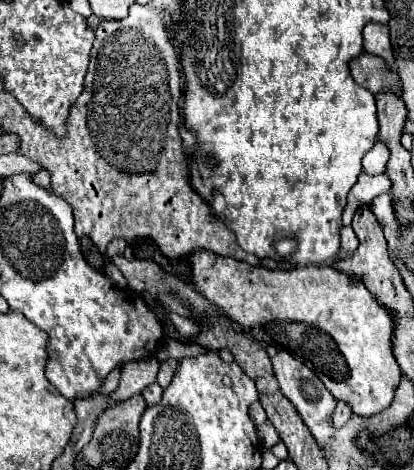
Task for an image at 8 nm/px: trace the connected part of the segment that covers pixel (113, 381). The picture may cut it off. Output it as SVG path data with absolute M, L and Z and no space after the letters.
M117 366L109 373L102 386L99 388L97 394L108 395L113 392L113 390L116 390L119 385L121 368L121 366Z

